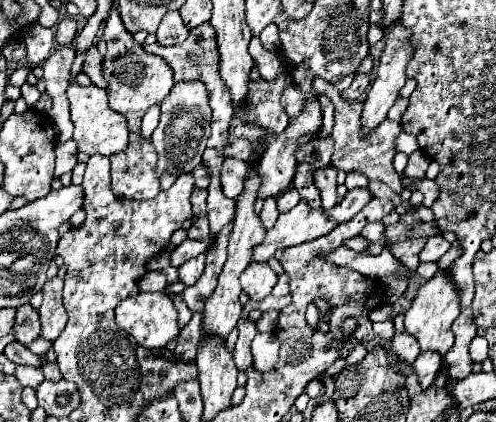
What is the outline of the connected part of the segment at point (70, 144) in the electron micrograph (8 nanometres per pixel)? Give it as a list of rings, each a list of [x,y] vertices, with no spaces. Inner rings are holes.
[[[69,139],[69,141],[57,145],[57,151],[55,151],[55,155],[57,155],[55,177],[61,177],[63,173],[73,171],[75,163],[77,163],[77,153],[79,153],[79,149],[77,149],[75,139]]]

